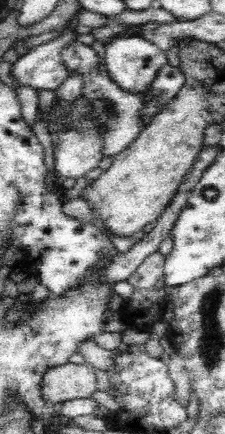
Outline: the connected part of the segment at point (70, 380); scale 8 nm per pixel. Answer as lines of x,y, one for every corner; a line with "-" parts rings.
68,362
44,372
41,396
46,401
60,405
65,401
91,397
98,390
96,383
96,375
88,363

